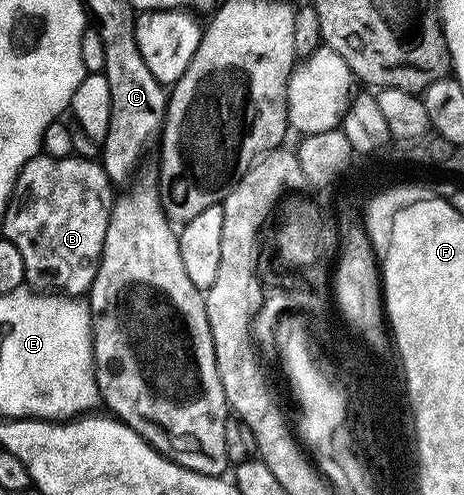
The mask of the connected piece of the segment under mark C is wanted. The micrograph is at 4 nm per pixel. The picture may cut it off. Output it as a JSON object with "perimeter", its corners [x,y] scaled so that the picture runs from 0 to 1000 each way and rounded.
{"perimeter":[[[226,65],[218,77],[235,81],[226,87],[226,137],[220,149],[235,162],[239,194],[239,240],[231,277],[218,287],[218,333],[231,362],[241,372],[256,372],[280,364],[308,301],[323,291],[334,269],[341,273],[353,261],[364,190],[353,168],[341,166],[330,145],[321,145],[321,129],[313,129],[304,97],[295,97],[295,89],[265,85],[265,65]]]}

